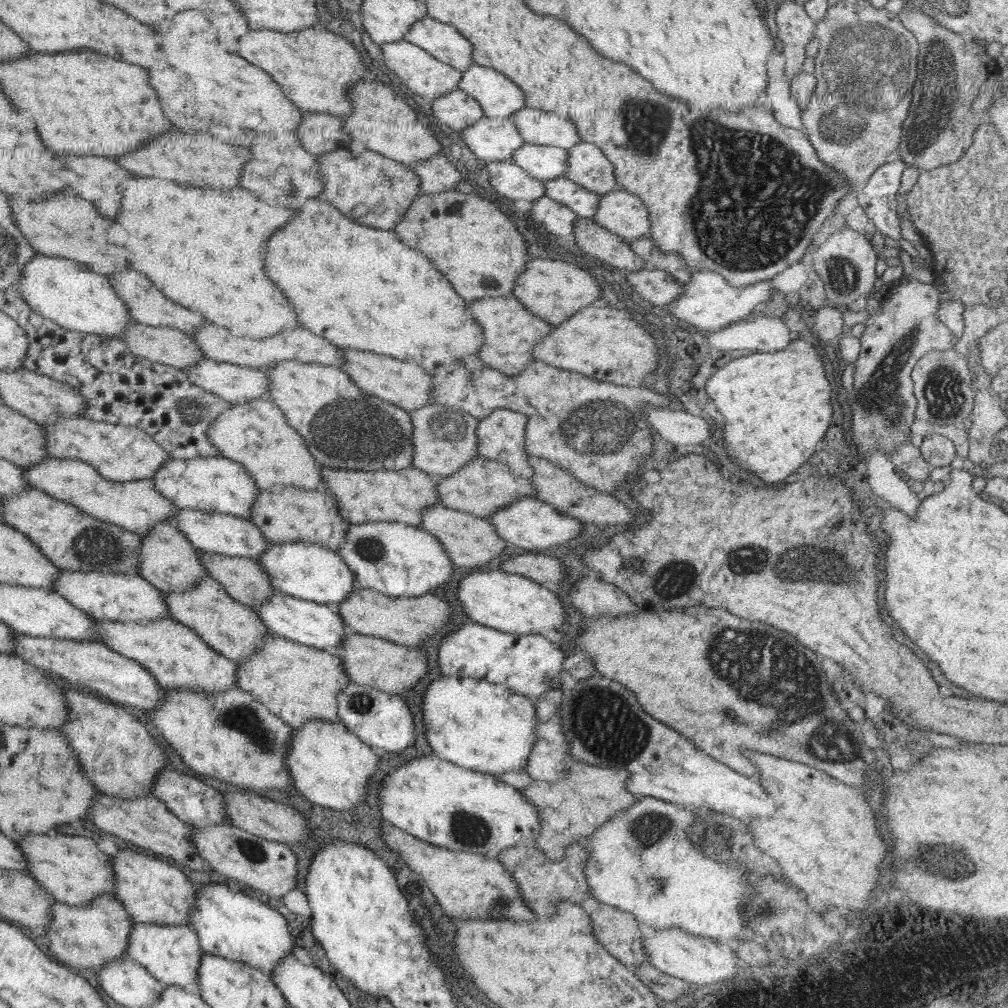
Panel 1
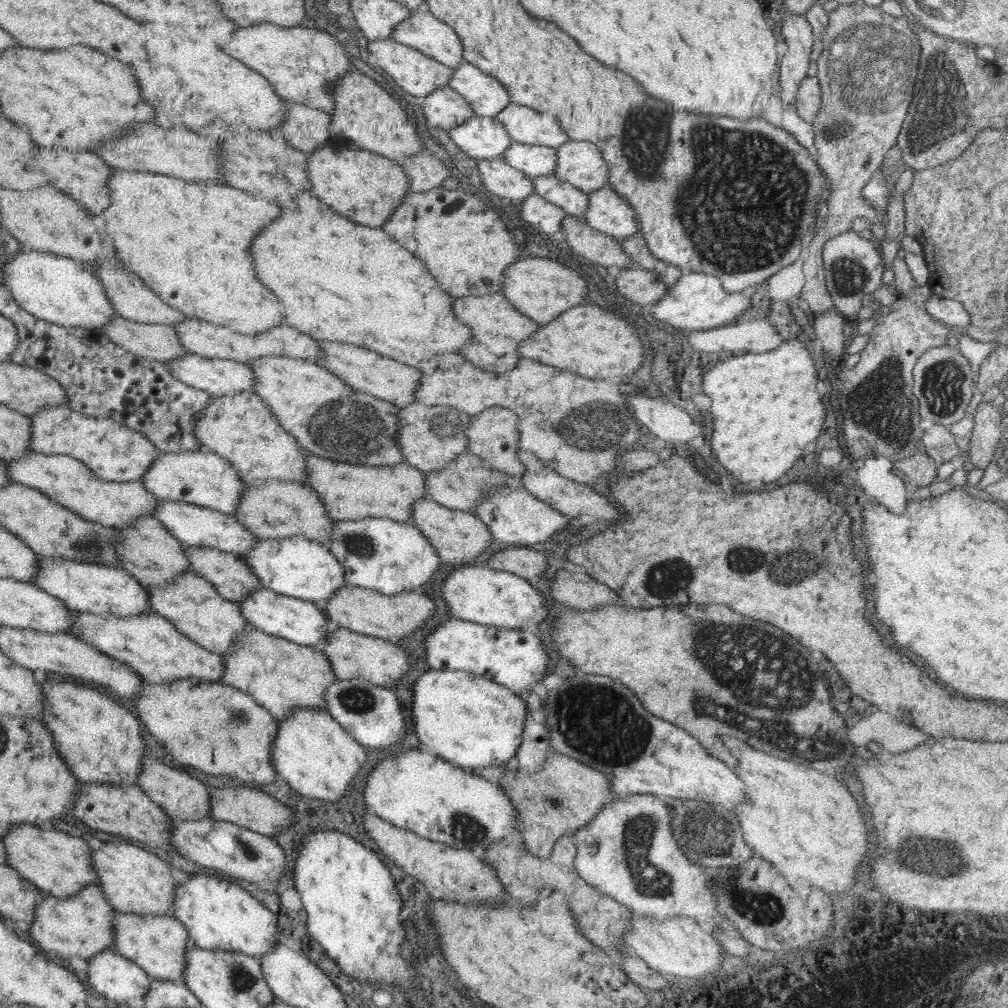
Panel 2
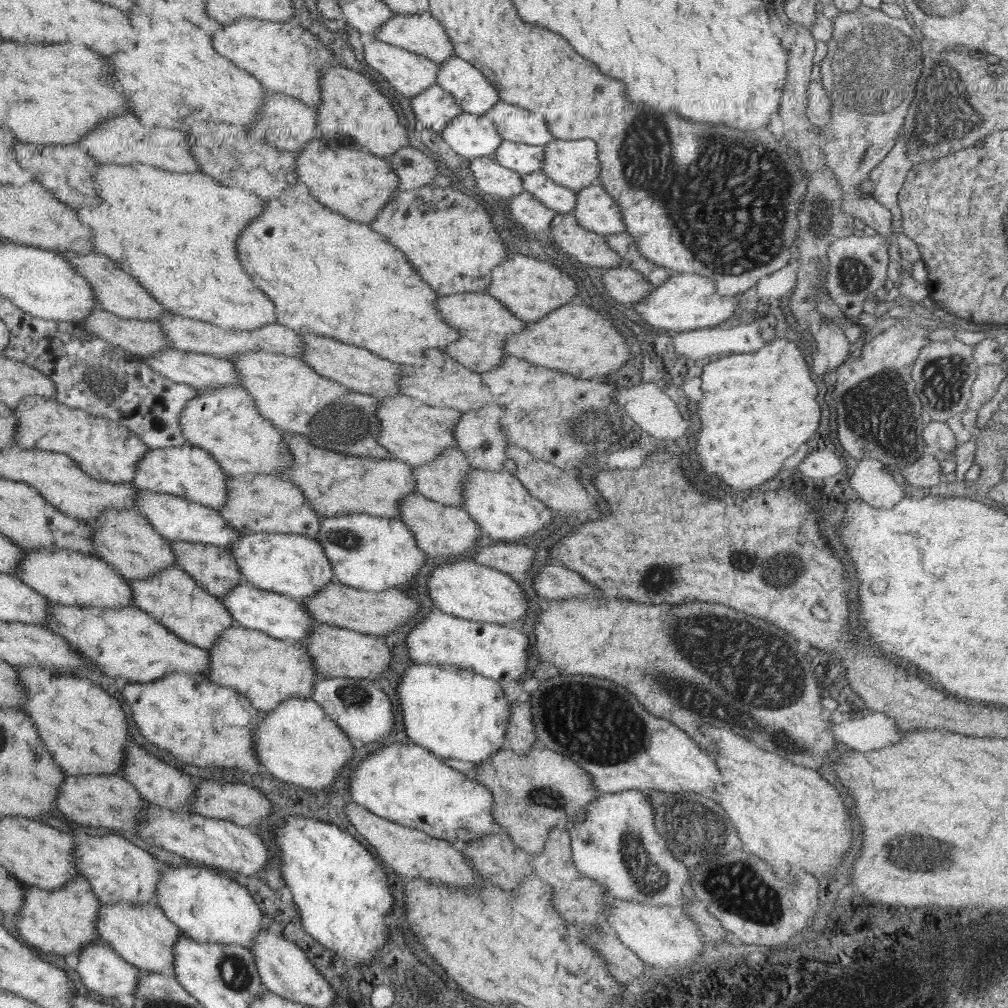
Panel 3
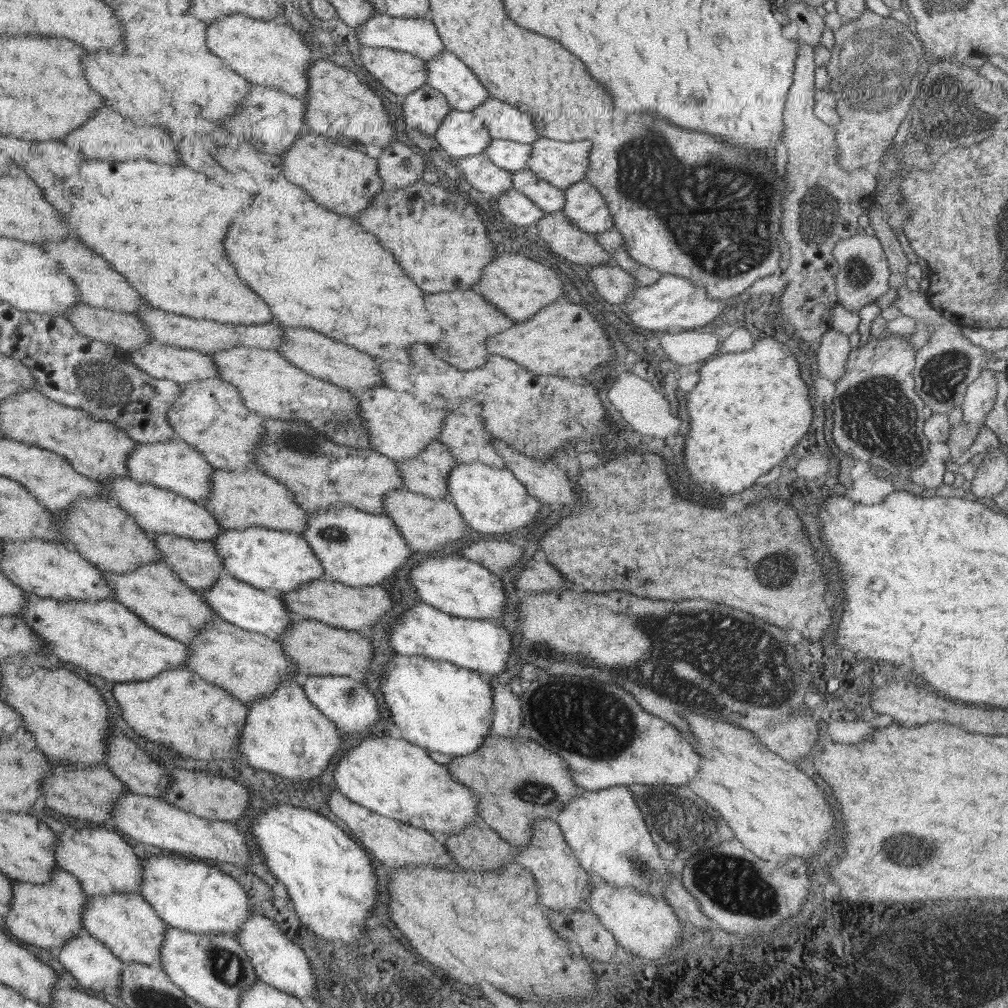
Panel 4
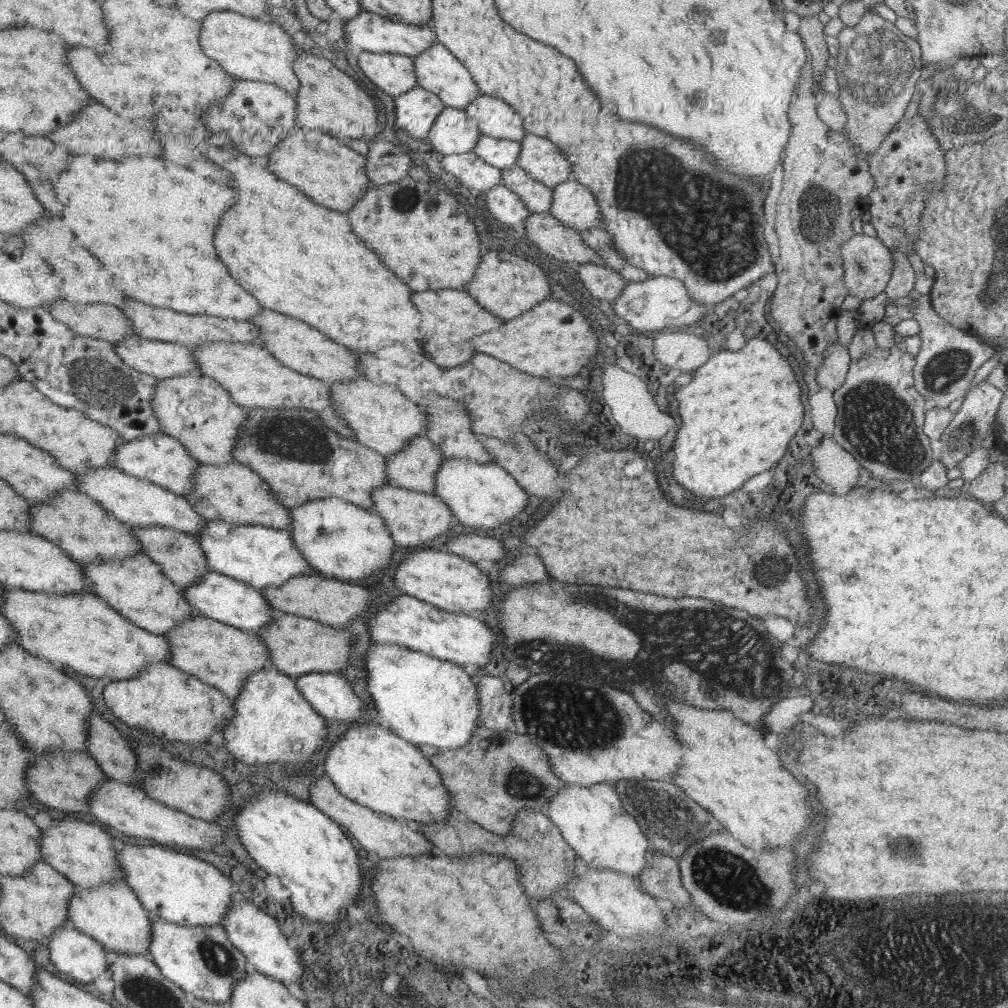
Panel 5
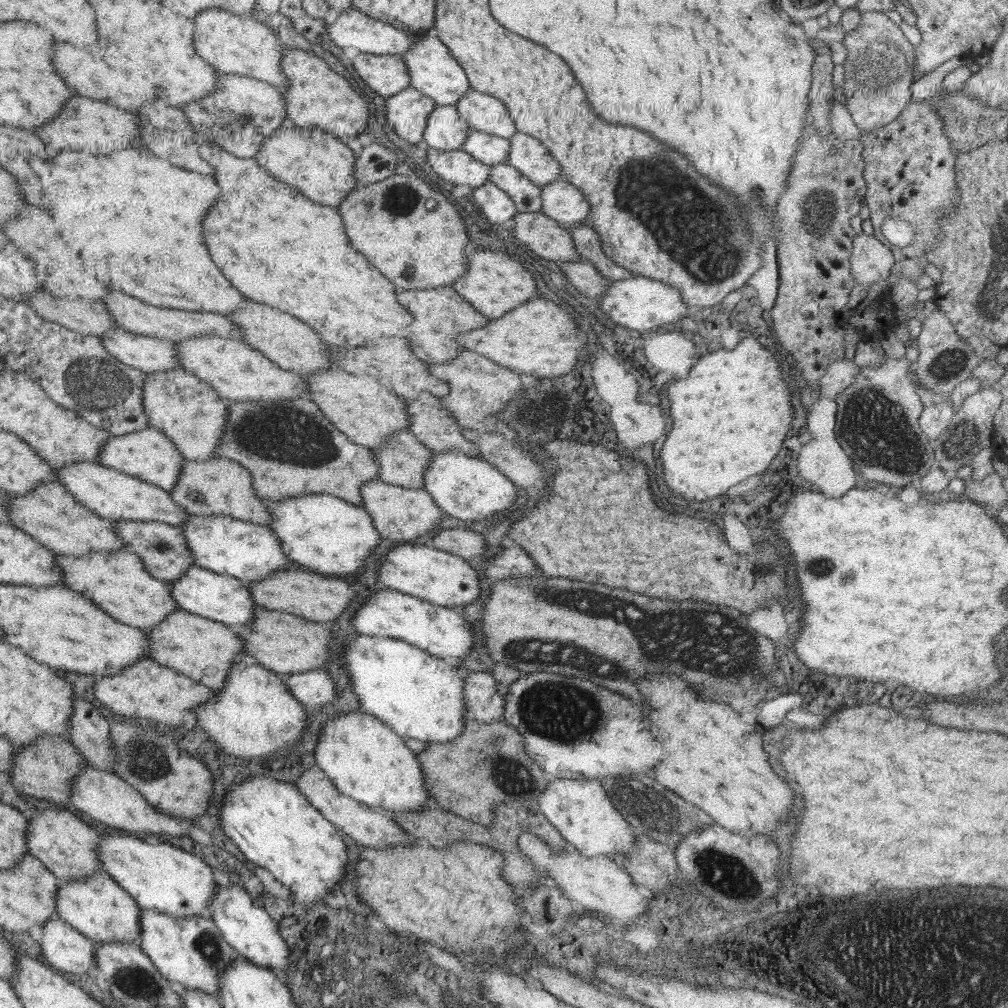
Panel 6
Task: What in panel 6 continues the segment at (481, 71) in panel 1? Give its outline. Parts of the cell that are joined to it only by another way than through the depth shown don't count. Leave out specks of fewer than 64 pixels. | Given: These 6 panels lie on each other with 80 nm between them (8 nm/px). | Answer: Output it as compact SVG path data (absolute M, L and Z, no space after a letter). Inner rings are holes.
M432 34L423 36L401 56L410 76L409 87L428 96L436 105L455 106L456 102L471 89L465 71L451 56L448 48Z

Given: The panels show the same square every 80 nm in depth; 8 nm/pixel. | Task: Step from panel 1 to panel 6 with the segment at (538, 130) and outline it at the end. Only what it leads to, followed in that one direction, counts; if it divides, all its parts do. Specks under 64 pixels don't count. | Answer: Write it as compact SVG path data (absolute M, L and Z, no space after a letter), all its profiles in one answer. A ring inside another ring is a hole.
M470 89L455 108L471 129L507 140L515 135L513 117L498 98Z

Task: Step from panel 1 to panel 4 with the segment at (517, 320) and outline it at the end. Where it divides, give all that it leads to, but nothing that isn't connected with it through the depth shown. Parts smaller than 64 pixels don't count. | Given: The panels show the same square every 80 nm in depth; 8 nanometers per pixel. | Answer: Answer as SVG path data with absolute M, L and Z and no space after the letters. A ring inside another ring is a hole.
M471 290L463 292L447 292L447 294L429 294L425 296L425 308L431 314L431 318L439 324L443 330L445 342L435 342L431 346L433 354L437 358L445 358L443 362L455 366L458 370L473 370L485 364L485 358L488 356L486 350L486 340L488 336L497 334L506 328L509 328L515 322L507 315L504 315L499 309L496 309L489 302L485 302L486 298L477 296ZM439 350L445 350L445 354L441 354ZM453 358L453 360L451 360Z

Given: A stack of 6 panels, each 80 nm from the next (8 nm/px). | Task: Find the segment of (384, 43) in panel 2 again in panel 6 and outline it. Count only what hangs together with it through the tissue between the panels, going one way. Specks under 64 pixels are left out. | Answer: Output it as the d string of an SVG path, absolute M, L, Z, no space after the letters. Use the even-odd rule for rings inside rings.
M359 53L352 59L359 78L384 99L409 87L410 76L401 55Z

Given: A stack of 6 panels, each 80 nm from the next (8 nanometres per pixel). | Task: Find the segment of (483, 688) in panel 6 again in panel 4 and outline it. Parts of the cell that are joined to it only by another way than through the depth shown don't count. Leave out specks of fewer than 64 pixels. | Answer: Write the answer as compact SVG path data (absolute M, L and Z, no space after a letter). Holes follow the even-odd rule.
M488 679L492 686L492 721L490 732L499 737L522 736L522 702L497 679Z

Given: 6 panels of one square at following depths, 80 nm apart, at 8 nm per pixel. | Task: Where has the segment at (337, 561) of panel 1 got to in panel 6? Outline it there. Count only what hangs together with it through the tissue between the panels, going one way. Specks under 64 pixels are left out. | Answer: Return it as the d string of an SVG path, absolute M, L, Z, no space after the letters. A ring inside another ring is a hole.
M188 513L186 522L178 528L186 538L195 567L227 574L245 583L264 580L276 570L295 568L295 562L284 553L276 534L265 525L219 514L199 516Z

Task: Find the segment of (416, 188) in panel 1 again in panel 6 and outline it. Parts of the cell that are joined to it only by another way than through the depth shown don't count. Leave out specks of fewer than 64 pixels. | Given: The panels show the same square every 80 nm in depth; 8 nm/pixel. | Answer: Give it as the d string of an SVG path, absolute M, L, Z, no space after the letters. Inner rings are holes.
M281 126L259 145L259 153L253 158L268 175L295 187L309 201L322 206L337 209L351 190L358 186L353 174L353 153L329 134L316 136L310 129Z

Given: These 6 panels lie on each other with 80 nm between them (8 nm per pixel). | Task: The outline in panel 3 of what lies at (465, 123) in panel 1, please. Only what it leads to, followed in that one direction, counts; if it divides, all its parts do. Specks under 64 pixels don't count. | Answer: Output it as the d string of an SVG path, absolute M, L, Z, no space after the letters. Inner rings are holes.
M435 84L411 97L410 106L415 114L415 124L435 133L443 131L452 118L462 113L451 94Z

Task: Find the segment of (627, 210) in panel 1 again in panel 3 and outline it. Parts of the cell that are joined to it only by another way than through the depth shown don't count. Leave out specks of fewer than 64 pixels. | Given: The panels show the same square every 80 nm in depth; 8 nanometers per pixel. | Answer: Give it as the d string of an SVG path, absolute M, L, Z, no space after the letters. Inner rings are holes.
M597 183L575 191L575 206L571 214L584 229L598 235L626 232L620 208Z

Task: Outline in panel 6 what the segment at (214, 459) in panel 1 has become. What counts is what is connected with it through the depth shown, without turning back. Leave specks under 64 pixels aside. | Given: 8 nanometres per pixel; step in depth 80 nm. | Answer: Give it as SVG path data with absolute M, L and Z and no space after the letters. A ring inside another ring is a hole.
M145 426L141 430L134 430L121 436L111 435L110 440L100 448L97 463L101 466L118 470L123 474L131 475L143 482L162 487L164 491L173 490L180 469L183 469L184 459L167 435L155 427Z

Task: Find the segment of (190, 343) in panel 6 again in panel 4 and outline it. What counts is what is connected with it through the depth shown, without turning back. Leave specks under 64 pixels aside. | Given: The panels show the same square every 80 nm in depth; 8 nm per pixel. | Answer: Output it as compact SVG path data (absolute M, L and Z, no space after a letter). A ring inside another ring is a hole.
M235 346L227 350L218 350L209 353L218 368L217 378L225 381L231 386L236 386L240 392L245 406L262 419L288 420L289 422L304 422L311 428L316 428L323 438L353 448L370 449L368 432L364 427L363 418L359 414L359 401L356 401L356 394L348 389L343 389L329 381L315 378L306 371L292 365L283 355L275 349L261 349L245 346Z

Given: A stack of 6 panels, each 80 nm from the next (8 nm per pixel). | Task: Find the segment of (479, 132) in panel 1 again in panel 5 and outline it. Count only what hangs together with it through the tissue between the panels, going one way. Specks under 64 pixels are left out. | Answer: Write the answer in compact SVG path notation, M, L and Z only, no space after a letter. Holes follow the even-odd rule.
M444 106L427 131L426 138L438 153L469 153L479 139L477 128L476 122L463 109Z

